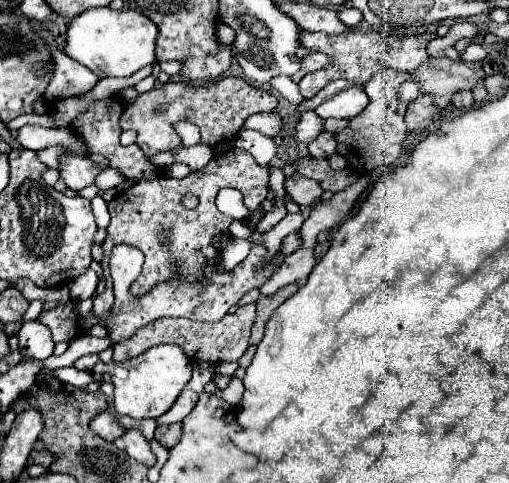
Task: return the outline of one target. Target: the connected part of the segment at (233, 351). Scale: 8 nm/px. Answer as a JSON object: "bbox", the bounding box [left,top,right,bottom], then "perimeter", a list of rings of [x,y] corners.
{"bbox":[113,305,255,363],"perimeter":[[[243,305],[237,307],[235,313],[225,315],[217,323],[197,323],[189,319],[157,319],[143,329],[137,329],[133,337],[119,341],[113,345],[113,359],[115,361],[127,361],[131,357],[137,357],[145,349],[157,345],[157,343],[175,343],[179,345],[185,355],[191,361],[209,361],[209,363],[221,363],[221,361],[237,361],[249,347],[249,333],[255,321],[255,305]]]}

